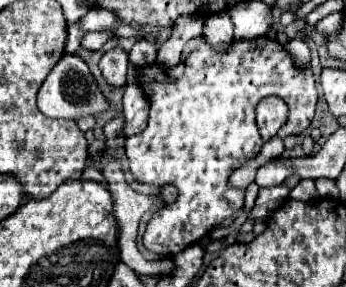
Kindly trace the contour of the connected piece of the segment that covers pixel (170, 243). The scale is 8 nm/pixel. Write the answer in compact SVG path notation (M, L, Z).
M267 37L253 39L251 43L233 43L223 55L215 53L211 45L201 45L195 49L185 61L185 73L181 79L171 79L163 69L157 65L147 65L141 71L141 87L151 103L149 125L143 133L127 137L127 157L129 169L133 177L141 183L153 185L175 185L179 189L179 197L173 205L159 209L143 235L145 247L159 253L159 255L177 255L185 247L203 239L211 227L217 227L223 219L237 215L243 209L243 189L231 189L227 185L229 169L239 167L247 159L253 159L261 151L261 135L255 121L255 107L263 97L277 95L289 105L289 121L285 125L287 135L303 133L315 115L317 105L317 91L311 65L299 71L289 53L280 43L271 41Z

